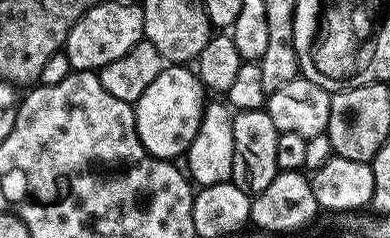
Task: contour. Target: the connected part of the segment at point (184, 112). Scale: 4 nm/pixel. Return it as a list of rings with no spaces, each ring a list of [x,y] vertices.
[[[185,64],[166,65],[165,70],[159,72],[159,76],[155,76],[155,81],[147,87],[147,92],[143,92],[143,96],[139,96],[139,100],[135,104],[137,135],[143,144],[143,148],[154,158],[166,160],[172,160],[180,154],[186,153],[199,132],[199,124],[205,114],[206,105],[207,91],[202,86],[201,79],[197,77],[196,73]]]

